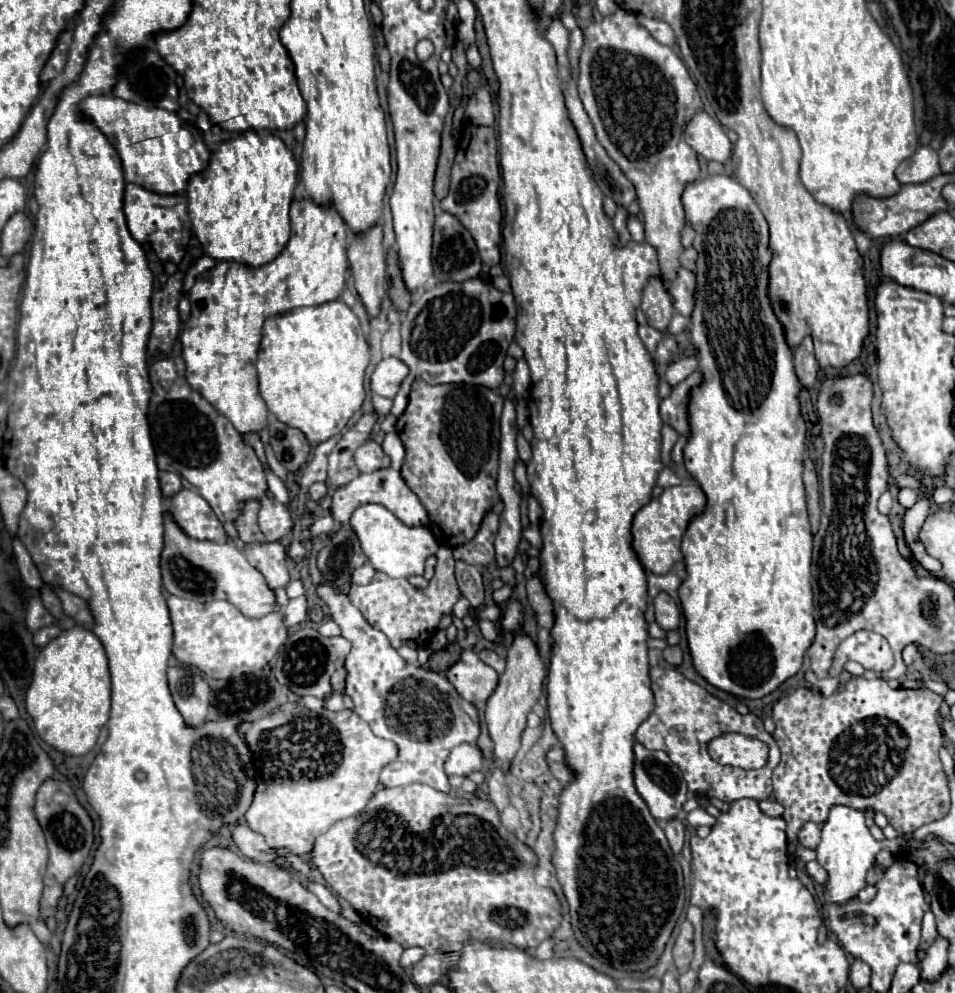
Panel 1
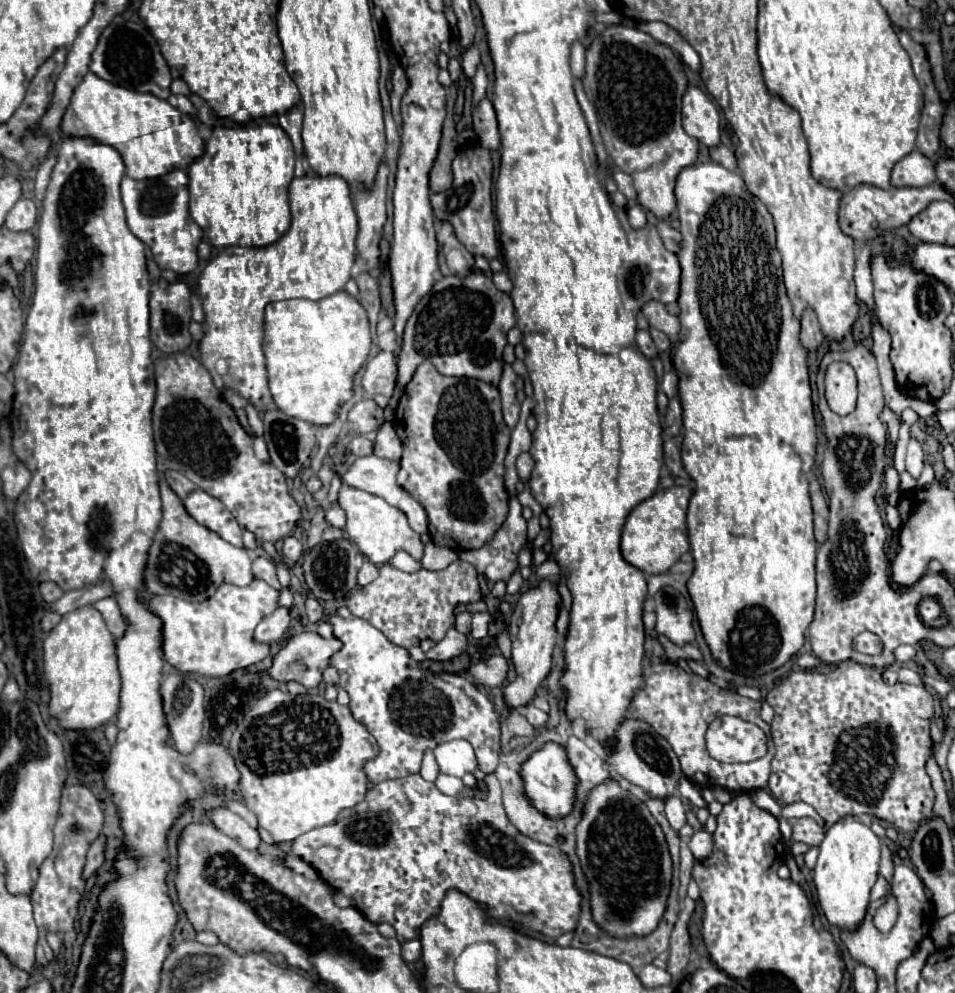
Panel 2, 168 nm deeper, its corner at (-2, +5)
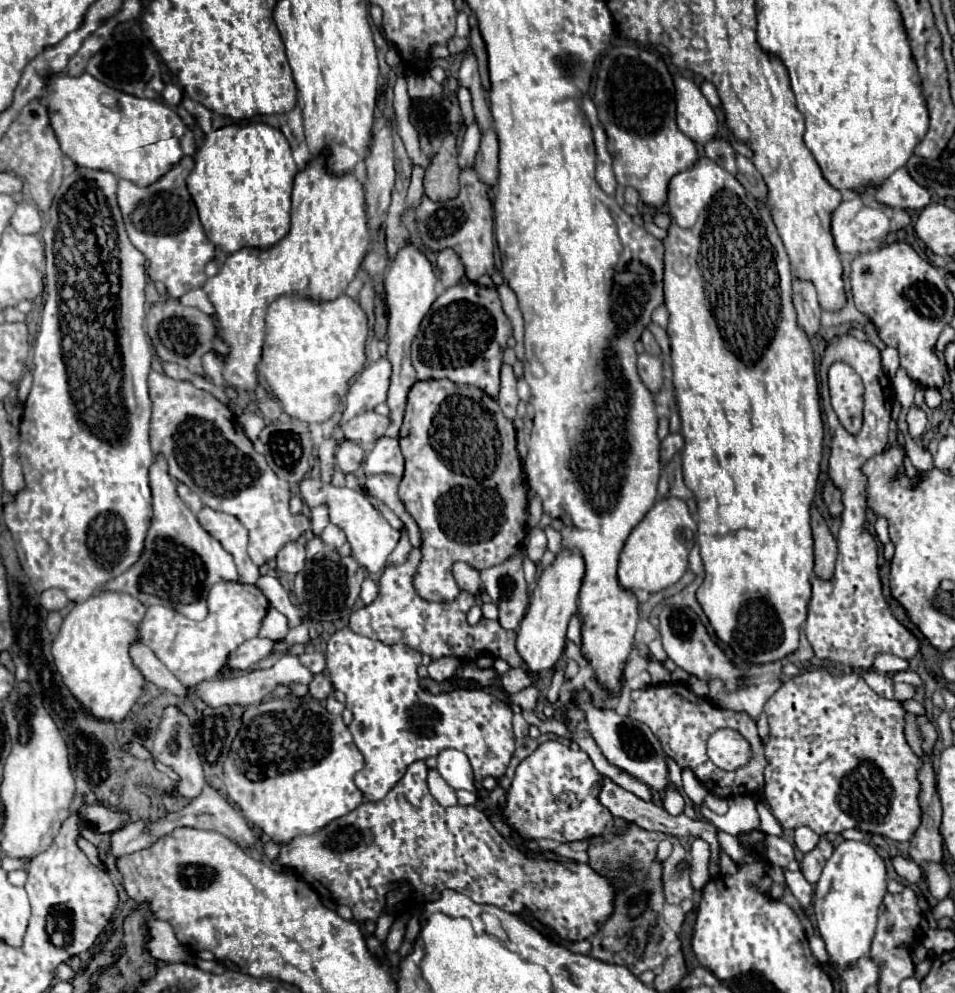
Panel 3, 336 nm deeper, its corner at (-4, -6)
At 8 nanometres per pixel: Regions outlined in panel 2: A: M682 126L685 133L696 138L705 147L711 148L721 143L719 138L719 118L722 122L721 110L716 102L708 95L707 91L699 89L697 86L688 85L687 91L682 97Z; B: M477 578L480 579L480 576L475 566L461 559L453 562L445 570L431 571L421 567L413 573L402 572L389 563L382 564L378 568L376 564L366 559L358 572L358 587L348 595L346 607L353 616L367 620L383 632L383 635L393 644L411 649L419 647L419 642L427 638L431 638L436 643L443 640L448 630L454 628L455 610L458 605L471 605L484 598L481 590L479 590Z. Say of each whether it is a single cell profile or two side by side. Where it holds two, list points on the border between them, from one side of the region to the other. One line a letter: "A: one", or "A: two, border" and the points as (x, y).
A: one
B: two, border (379, 568), (376, 578), (366, 585), (358, 587)

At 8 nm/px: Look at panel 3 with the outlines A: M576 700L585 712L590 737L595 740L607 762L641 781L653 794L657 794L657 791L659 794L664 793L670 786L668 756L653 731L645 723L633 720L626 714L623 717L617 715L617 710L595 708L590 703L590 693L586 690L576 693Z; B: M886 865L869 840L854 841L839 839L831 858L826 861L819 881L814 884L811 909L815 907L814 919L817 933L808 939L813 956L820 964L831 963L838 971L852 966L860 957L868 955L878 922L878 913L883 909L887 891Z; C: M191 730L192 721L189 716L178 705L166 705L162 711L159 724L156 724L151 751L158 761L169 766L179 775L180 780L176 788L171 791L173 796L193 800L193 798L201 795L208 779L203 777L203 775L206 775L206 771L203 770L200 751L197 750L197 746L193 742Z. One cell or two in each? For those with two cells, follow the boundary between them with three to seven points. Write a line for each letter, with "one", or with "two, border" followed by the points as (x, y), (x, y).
A: one
B: two, border (817, 932), (824, 942), (830, 962)
C: one

